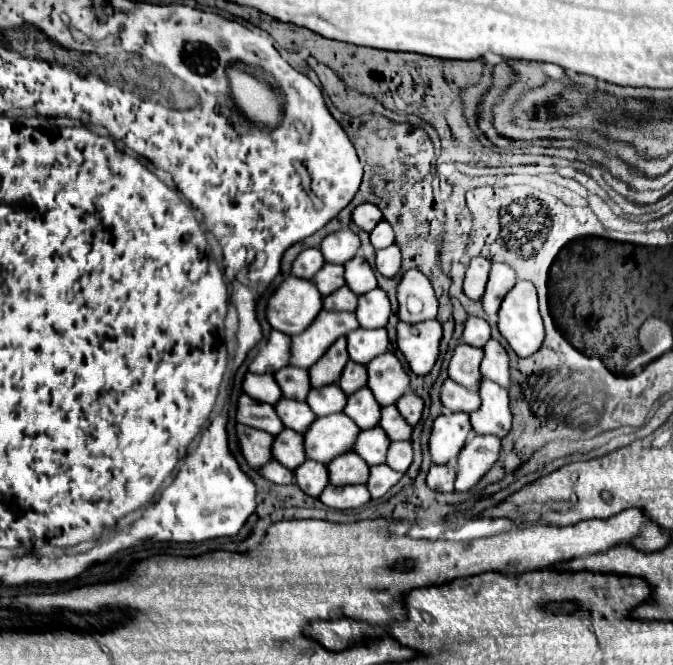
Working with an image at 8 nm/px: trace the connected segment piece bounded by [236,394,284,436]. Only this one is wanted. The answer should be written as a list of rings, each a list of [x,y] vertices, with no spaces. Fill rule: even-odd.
[[[242,394],[238,400],[238,412],[236,412],[236,420],[240,424],[264,430],[272,436],[280,434],[280,430],[284,430],[284,424],[280,422],[276,410],[270,404],[264,402],[256,402],[254,398]]]

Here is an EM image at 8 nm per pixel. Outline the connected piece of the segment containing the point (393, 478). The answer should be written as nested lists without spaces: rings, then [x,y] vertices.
[[[378,464],[370,468],[370,480],[368,480],[368,490],[372,498],[382,498],[394,484],[400,482],[404,472],[396,472],[390,466]]]

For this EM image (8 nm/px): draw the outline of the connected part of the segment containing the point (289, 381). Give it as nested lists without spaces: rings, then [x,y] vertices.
[[[286,366],[274,374],[276,382],[280,384],[284,398],[292,398],[298,402],[304,402],[308,396],[308,390],[312,388],[308,382],[308,372],[298,370],[296,366]]]

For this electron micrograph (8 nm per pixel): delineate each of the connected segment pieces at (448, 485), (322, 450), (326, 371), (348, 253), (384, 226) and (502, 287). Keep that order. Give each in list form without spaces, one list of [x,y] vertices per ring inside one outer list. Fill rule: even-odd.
[[[432,464],[430,472],[428,472],[428,486],[436,492],[454,492],[454,480],[456,480],[456,468],[452,464],[444,464],[444,466],[438,466],[438,464]]]
[[[332,414],[316,418],[314,424],[304,434],[306,456],[310,460],[328,464],[336,454],[352,452],[352,442],[360,428],[346,414]]]
[[[338,338],[328,352],[310,368],[310,382],[314,388],[328,386],[340,380],[340,374],[344,366],[348,364],[348,350],[346,350],[346,338]]]
[[[340,230],[340,232],[328,234],[320,244],[320,250],[326,262],[332,262],[332,264],[348,262],[348,258],[356,256],[358,248],[360,248],[360,238],[352,230]]]
[[[382,220],[382,222],[370,232],[370,242],[372,242],[372,246],[374,246],[376,250],[392,246],[392,244],[394,244],[394,230],[392,230],[392,226],[390,226],[386,220]]]
[[[498,262],[492,264],[488,286],[482,296],[482,306],[490,318],[496,318],[496,314],[500,310],[500,302],[504,300],[504,294],[508,294],[508,290],[512,290],[516,280],[518,280],[516,272],[512,268],[508,268],[506,264],[498,264]]]

